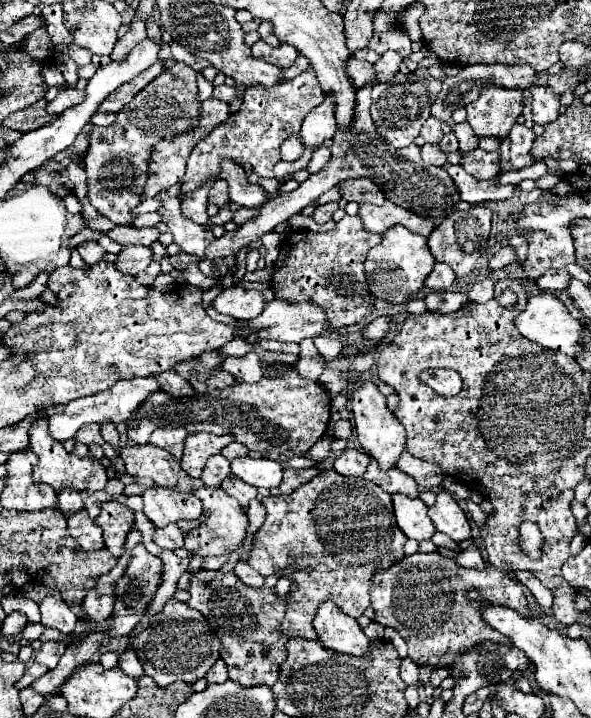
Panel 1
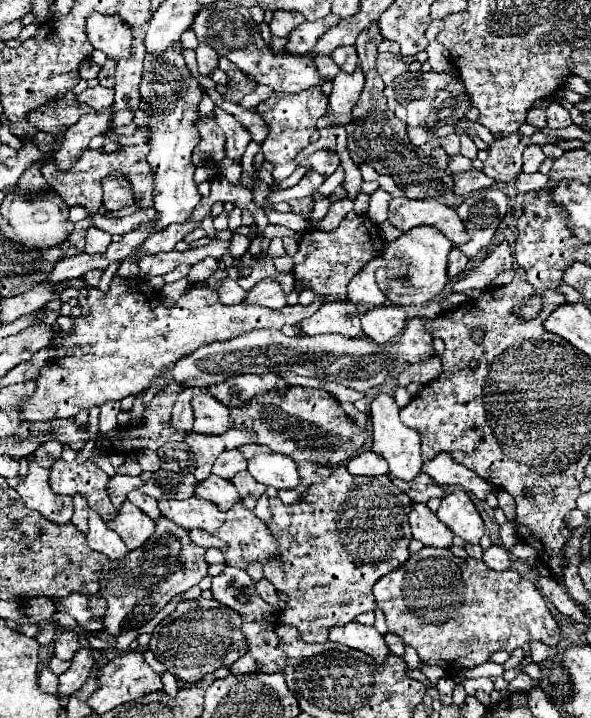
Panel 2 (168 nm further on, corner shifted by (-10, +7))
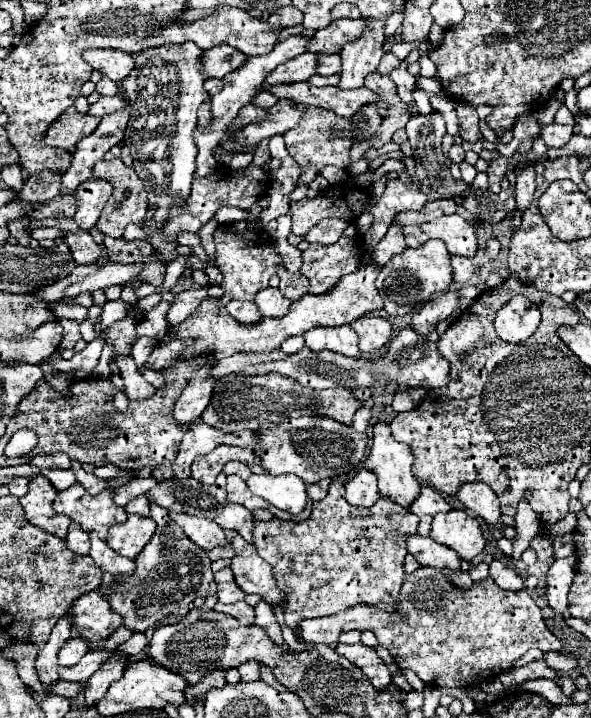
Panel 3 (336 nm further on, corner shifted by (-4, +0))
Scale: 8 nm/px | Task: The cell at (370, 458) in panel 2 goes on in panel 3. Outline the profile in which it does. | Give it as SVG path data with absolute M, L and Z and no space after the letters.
M362 468L344 486L346 486L346 500L354 506L372 506L380 496L376 486L376 474L368 472L366 468Z

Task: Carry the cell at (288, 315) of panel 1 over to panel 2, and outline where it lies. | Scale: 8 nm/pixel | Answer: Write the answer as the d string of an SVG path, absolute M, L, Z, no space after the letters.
M326 303L314 317L302 321L304 335L338 333L342 337L358 337L360 333L360 311L352 303Z

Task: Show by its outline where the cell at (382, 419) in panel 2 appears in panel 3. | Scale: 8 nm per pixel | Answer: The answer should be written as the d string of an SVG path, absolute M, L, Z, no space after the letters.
M376 422L372 428L374 428L374 442L372 442L370 456L364 462L364 468L368 468L378 476L378 490L382 496L390 496L400 506L410 506L414 498L420 494L420 484L412 474L412 460L414 460L412 450L406 444L394 440L390 432L390 424Z

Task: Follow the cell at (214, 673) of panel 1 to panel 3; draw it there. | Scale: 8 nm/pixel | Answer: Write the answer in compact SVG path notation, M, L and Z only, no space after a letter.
M246 662L238 668L240 672L240 680L242 682L250 682L250 680L258 680L260 678L260 670L258 670L258 662Z

